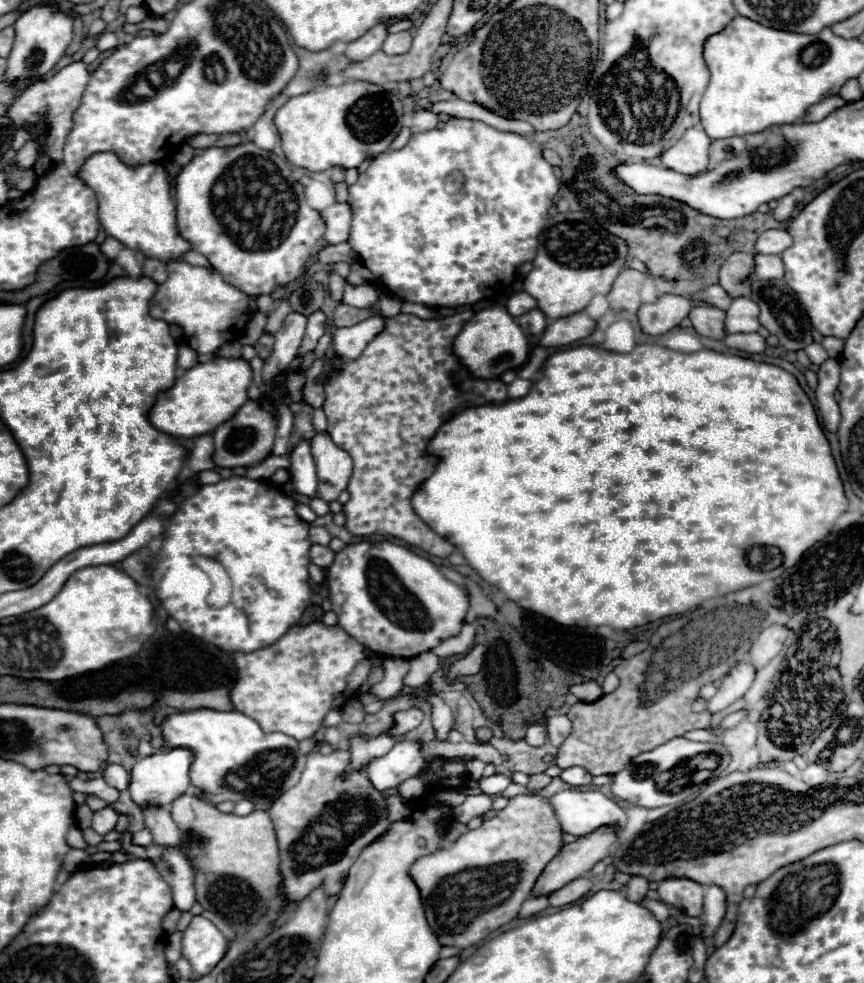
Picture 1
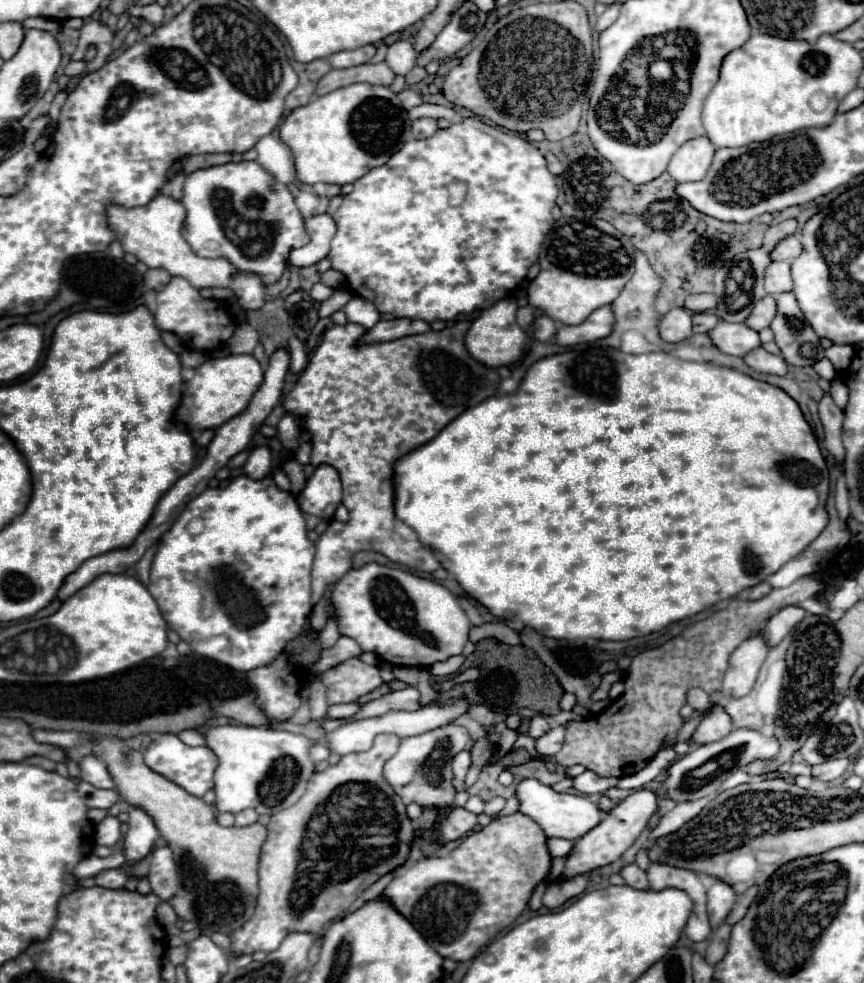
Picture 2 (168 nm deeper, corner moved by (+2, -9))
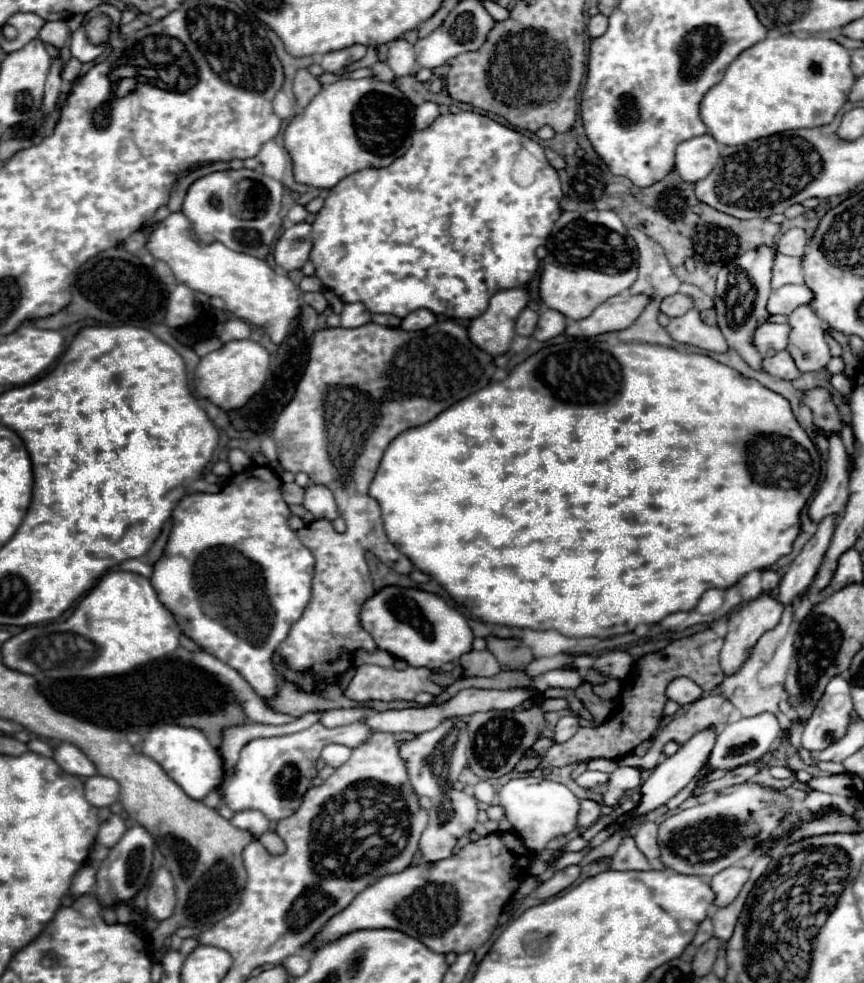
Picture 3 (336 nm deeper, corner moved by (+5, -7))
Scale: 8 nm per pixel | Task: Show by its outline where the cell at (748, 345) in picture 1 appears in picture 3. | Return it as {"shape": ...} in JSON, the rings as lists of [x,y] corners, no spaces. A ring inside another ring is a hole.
{"shape":[[[781,350],[775,356],[765,356],[761,366],[767,374],[783,378],[783,380],[795,380],[801,376],[801,372],[797,370],[797,366],[795,366],[795,362],[787,350]]]}

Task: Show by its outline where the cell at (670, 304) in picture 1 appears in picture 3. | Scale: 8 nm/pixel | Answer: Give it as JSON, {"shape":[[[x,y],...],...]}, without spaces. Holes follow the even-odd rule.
{"shape":[[[695,308],[679,318],[673,318],[667,326],[667,332],[677,342],[703,348],[709,352],[725,352],[729,348],[723,334],[717,328],[711,328],[701,322],[699,312]]]}

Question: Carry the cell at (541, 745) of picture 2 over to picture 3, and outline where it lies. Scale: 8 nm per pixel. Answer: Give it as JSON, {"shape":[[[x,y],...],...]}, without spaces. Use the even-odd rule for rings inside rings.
{"shape":[[[571,714],[571,716],[563,716],[557,724],[555,724],[555,728],[553,728],[553,742],[555,744],[559,744],[559,742],[565,742],[565,740],[569,740],[575,732],[577,732],[577,728],[579,728],[579,718],[575,716],[575,714]]]}

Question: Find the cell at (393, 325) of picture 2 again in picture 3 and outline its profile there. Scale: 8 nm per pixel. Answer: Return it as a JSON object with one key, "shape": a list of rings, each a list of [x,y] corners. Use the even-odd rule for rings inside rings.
{"shape":[[[415,310],[415,312],[407,314],[407,316],[401,320],[401,326],[399,326],[399,328],[413,332],[413,330],[419,330],[419,328],[429,328],[435,320],[437,320],[435,314],[429,312],[429,310]]]}

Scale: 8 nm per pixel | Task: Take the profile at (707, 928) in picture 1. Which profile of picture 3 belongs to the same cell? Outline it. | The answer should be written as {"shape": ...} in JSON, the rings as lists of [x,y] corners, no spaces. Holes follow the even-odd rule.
{"shape":[[[725,868],[723,872],[715,874],[709,880],[709,886],[715,892],[715,902],[713,904],[719,906],[719,908],[729,906],[737,898],[737,894],[741,892],[747,878],[749,878],[747,868]]]}

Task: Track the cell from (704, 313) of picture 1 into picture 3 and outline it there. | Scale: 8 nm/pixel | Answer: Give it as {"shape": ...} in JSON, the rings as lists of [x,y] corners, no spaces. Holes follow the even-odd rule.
{"shape":[[[765,322],[755,330],[753,344],[755,348],[759,348],[761,354],[767,354],[767,350],[785,350],[787,334],[789,334],[787,324],[767,324]]]}

